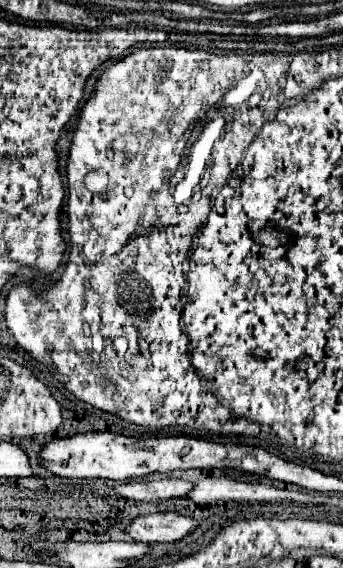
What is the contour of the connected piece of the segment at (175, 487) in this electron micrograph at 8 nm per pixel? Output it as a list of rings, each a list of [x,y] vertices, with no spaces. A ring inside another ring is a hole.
[[[163,478],[157,482],[129,482],[115,488],[119,496],[129,500],[141,500],[141,502],[161,502],[171,498],[187,498],[187,494],[193,490],[191,482],[185,480],[173,480]]]

